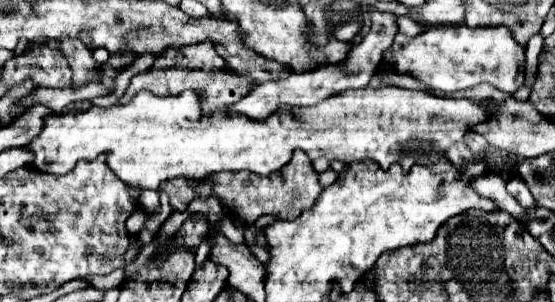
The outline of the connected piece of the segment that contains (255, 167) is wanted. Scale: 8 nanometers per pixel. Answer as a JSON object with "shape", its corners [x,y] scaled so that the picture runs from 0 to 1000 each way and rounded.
{"shape":[[[658,288],[658,295],[647,295],[647,301],[618,301],[611,315],[600,315],[586,334],[578,334],[575,348],[568,354],[532,354],[528,368],[499,368],[492,374],[477,407],[463,407],[463,401],[452,401],[445,394],[441,381],[427,381],[427,374],[416,374],[409,381],[409,361],[387,361],[380,387],[362,387],[362,354],[355,341],[355,308],[351,301],[330,301],[326,315],[301,315],[301,321],[286,321],[286,315],[276,315],[268,301],[250,301],[229,348],[200,348],[200,354],[164,354],[160,368],[142,368],[142,374],[114,374],[114,381],[85,381],[77,394],[77,421],[74,421],[74,440],[49,480],[49,493],[59,507],[59,533],[56,546],[77,573],[99,573],[99,579],[117,579],[124,566],[124,553],[135,553],[139,533],[168,533],[175,526],[175,513],[189,513],[189,540],[196,546],[196,560],[232,619],[250,619],[250,626],[286,626],[286,613],[301,593],[312,593],[312,586],[344,586],[344,593],[369,593],[377,573],[395,573],[395,566],[449,566],[449,573],[463,573],[463,579],[485,579],[499,560],[506,560],[528,513],[532,493],[542,493],[553,507],[553,520],[560,533],[575,526],[575,520],[589,520],[593,533],[600,526],[611,526],[618,540],[636,540],[636,533],[676,533],[683,540],[686,560],[697,560],[701,546],[708,546],[712,533],[719,533],[723,520],[744,520],[751,540],[784,540],[791,533],[795,520],[802,526],[802,493],[816,474],[827,474],[838,440],[845,427],[852,427],[859,407],[870,407],[881,394],[881,368],[885,354],[874,341],[856,341],[852,328],[795,328],[795,321],[780,321],[773,308],[764,301],[728,295],[721,288],[686,288],[686,295],[668,295],[668,288]]]}

